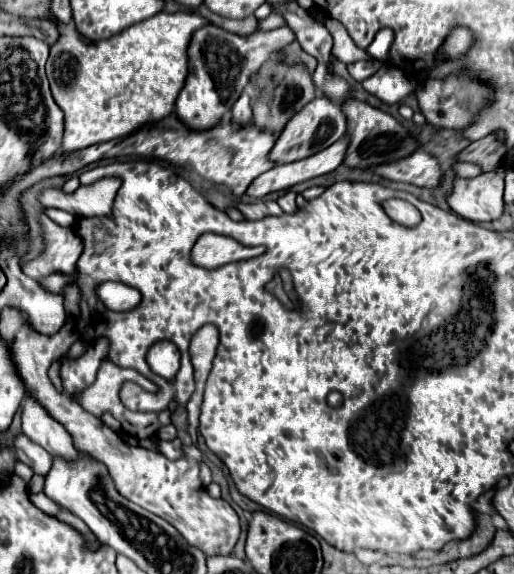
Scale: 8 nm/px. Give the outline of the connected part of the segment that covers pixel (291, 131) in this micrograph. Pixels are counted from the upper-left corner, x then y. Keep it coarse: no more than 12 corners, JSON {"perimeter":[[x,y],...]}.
{"perimeter":[[319,97],[283,129],[269,159],[305,159],[345,135],[337,103]]}

